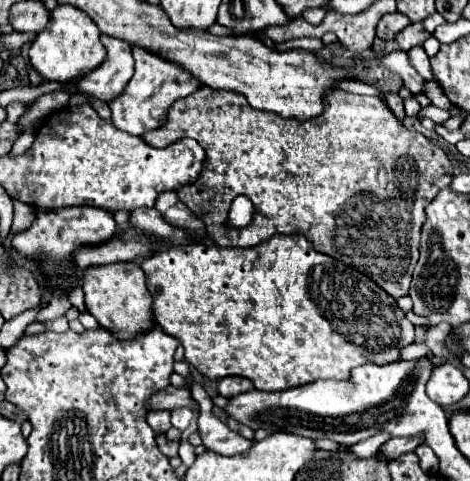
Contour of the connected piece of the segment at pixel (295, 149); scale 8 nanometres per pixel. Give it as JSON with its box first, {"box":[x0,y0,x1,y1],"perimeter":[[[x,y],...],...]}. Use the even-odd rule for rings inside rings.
{"box":[144,86,454,298],"perimeter":[[[208,86],[198,88],[198,92],[194,92],[192,96],[186,96],[182,100],[176,100],[168,112],[168,120],[162,128],[156,128],[154,132],[148,132],[148,136],[144,136],[144,140],[148,144],[152,144],[154,148],[166,148],[172,142],[178,142],[182,138],[194,138],[204,150],[206,150],[206,164],[202,170],[202,176],[182,188],[178,192],[178,198],[192,210],[194,216],[198,216],[204,224],[206,224],[206,232],[208,238],[218,244],[218,246],[228,246],[228,248],[254,248],[260,242],[270,240],[274,234],[284,234],[284,228],[294,228],[294,232],[304,234],[312,244],[316,252],[334,256],[336,260],[354,260],[354,268],[366,276],[370,276],[380,288],[384,288],[390,296],[400,298],[408,294],[410,288],[410,280],[412,280],[412,272],[414,266],[418,262],[418,248],[420,248],[420,230],[426,222],[426,212],[424,208],[428,206],[428,198],[430,202],[434,200],[434,196],[438,194],[440,188],[448,186],[454,178],[454,168],[450,158],[446,156],[446,152],[442,148],[438,148],[436,144],[432,144],[424,134],[416,132],[416,130],[408,130],[404,124],[400,124],[396,120],[396,116],[390,112],[390,108],[386,106],[384,100],[380,100],[378,96],[358,96],[358,94],[350,94],[344,90],[332,90],[326,100],[324,100],[324,114],[314,118],[314,120],[306,120],[306,122],[298,122],[298,120],[284,120],[282,116],[274,114],[274,112],[264,112],[264,110],[254,110],[248,100],[238,94],[238,92],[228,92],[228,90],[212,90]],[[236,196],[246,196],[252,200],[254,204],[254,216],[252,222],[244,228],[228,228],[228,208],[232,204],[232,200]]]}

